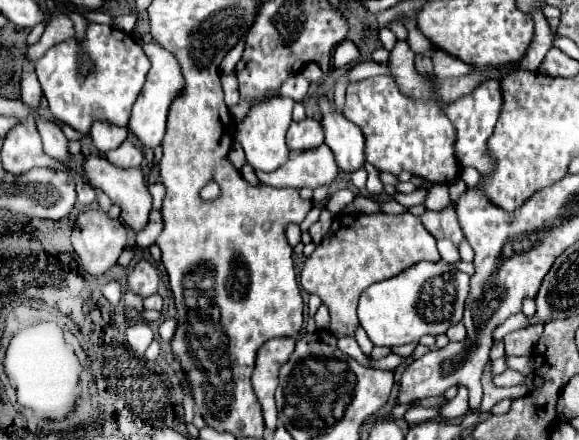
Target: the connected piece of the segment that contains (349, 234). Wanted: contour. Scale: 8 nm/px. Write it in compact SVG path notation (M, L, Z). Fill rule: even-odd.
M338 214L334 216L332 228L324 236L322 244L316 246L312 256L306 260L300 282L310 294L318 294L322 304L330 310L330 330L334 336L354 334L358 326L356 306L360 294L380 280L400 274L410 264L420 260L438 262L440 254L436 248L436 238L422 226L422 222L404 214Z

